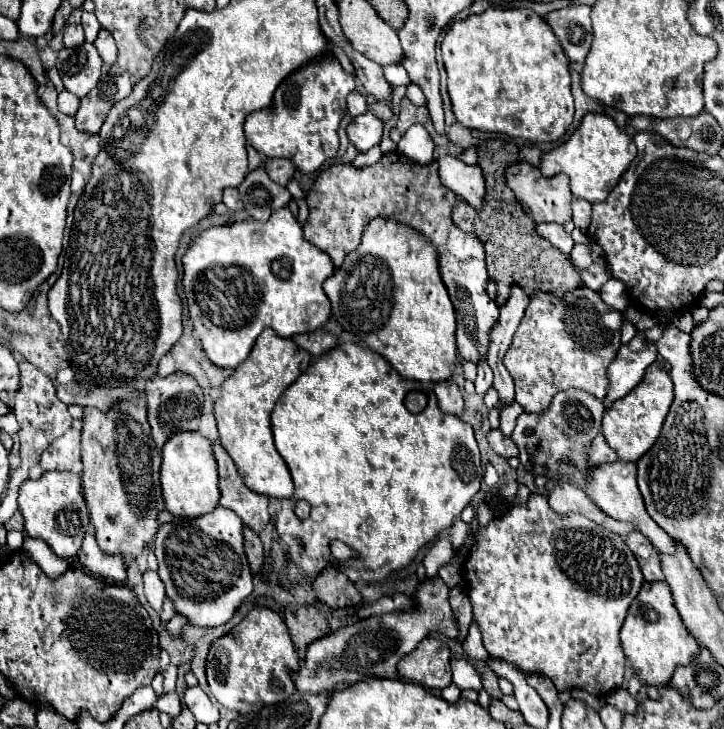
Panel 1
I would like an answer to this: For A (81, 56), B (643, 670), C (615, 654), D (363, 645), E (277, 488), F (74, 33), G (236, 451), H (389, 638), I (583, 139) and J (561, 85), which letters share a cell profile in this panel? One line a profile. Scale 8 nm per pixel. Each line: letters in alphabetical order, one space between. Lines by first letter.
A
B
C
D H
E G
F
I
J

